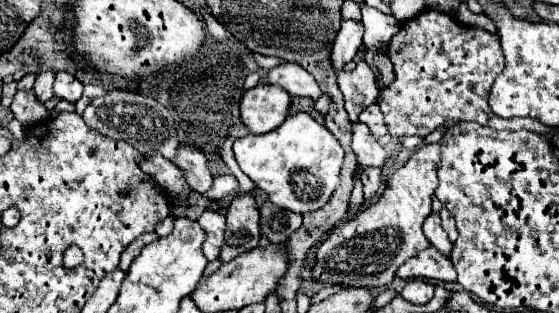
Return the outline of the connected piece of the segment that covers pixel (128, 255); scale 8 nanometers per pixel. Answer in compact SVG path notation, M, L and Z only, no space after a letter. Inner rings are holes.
M144 233L142 237L136 237L136 239L124 249L122 259L120 259L120 269L122 269L122 271L128 271L128 269L130 269L130 263L138 257L138 253L142 251L142 247L148 245L150 241L156 241L156 239L158 239L156 233Z

